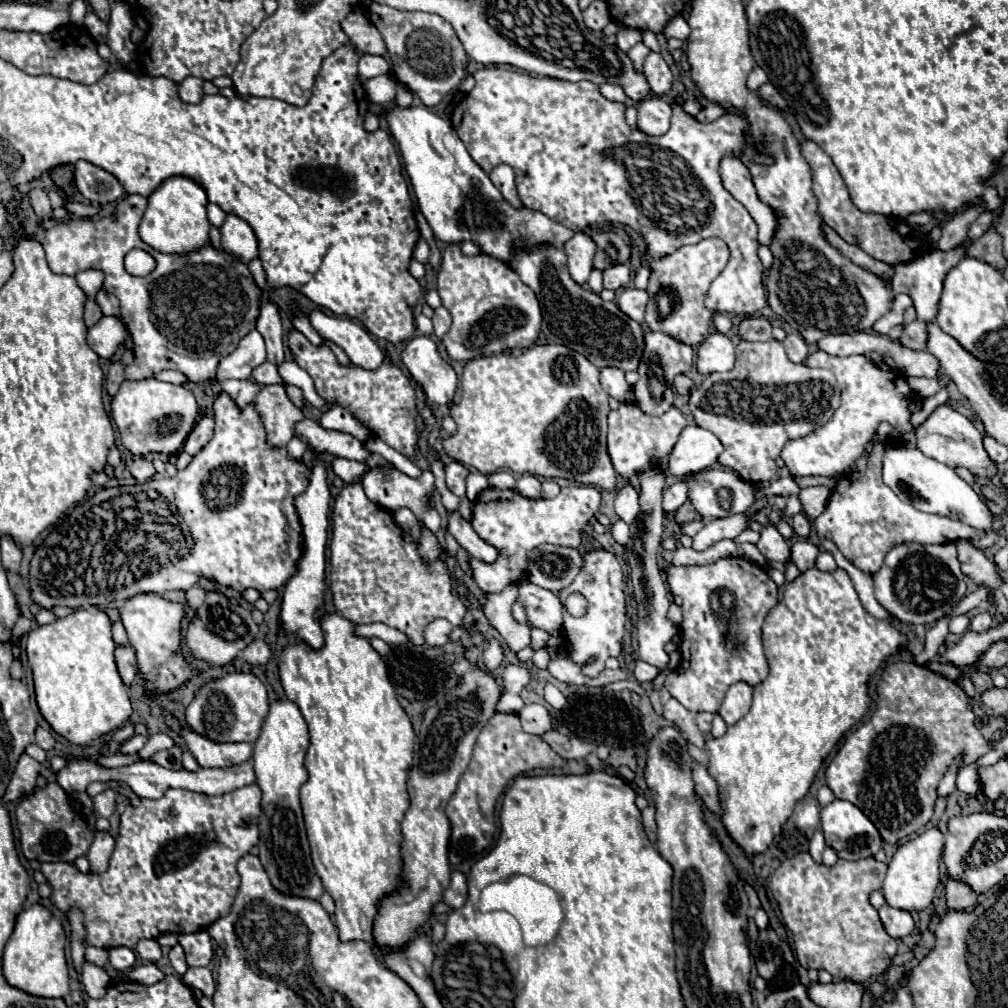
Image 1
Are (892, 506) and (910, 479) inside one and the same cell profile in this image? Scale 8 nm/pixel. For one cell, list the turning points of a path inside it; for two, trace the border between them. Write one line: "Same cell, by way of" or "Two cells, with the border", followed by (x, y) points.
Two cells, with the border (895, 444), (889, 446), (889, 449), (885, 450), (883, 456), (882, 471), (884, 483), (904, 503), (912, 505), (914, 509), (950, 518)

